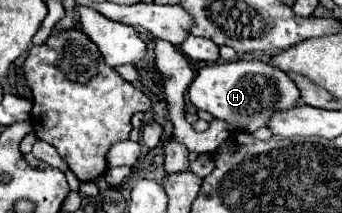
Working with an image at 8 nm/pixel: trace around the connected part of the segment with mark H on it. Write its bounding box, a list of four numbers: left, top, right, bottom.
[189,61,299,131]

